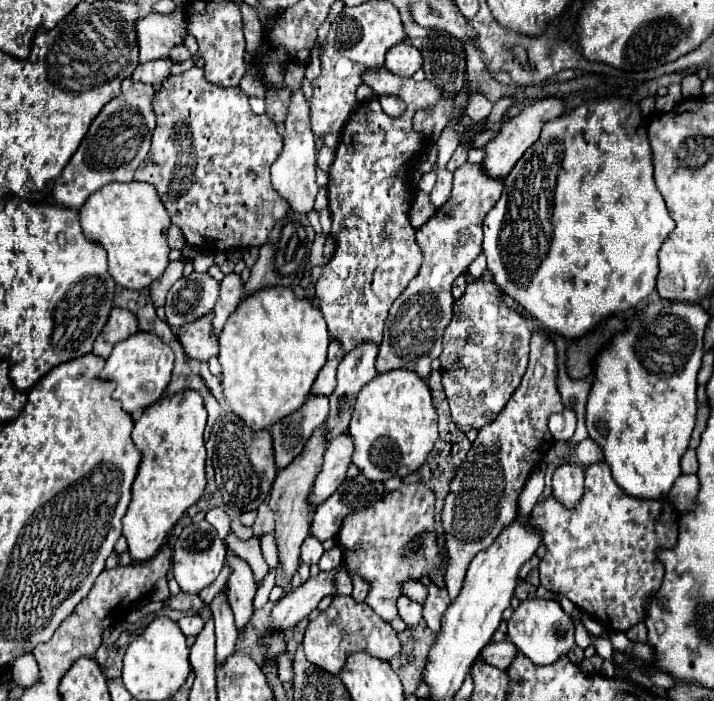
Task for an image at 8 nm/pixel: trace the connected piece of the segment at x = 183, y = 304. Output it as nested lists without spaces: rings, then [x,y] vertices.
[[[192,272],[190,276],[180,278],[166,296],[166,322],[172,332],[178,332],[180,326],[202,318],[214,310],[218,300],[220,282],[210,274]]]

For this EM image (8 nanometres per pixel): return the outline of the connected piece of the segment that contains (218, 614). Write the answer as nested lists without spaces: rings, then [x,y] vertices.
[[[220,592],[214,598],[214,602],[210,604],[210,610],[214,614],[214,622],[216,622],[216,664],[218,666],[222,666],[222,662],[226,662],[226,658],[230,654],[234,654],[234,648],[238,642],[234,616],[232,616],[232,610],[226,600],[228,600],[226,594]]]

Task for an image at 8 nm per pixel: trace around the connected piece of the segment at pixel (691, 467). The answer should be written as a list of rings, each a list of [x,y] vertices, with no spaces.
[[[688,450],[686,456],[682,458],[682,472],[684,474],[694,474],[698,470],[698,458],[696,458],[696,450]]]

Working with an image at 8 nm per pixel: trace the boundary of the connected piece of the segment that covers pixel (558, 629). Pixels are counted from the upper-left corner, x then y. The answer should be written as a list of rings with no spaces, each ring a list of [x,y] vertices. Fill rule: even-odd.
[[[530,598],[520,602],[520,606],[514,610],[512,618],[508,620],[508,640],[514,642],[514,646],[530,658],[538,666],[548,666],[556,662],[560,656],[568,654],[574,642],[574,622],[572,618],[562,610],[562,606],[554,600],[540,600]]]

